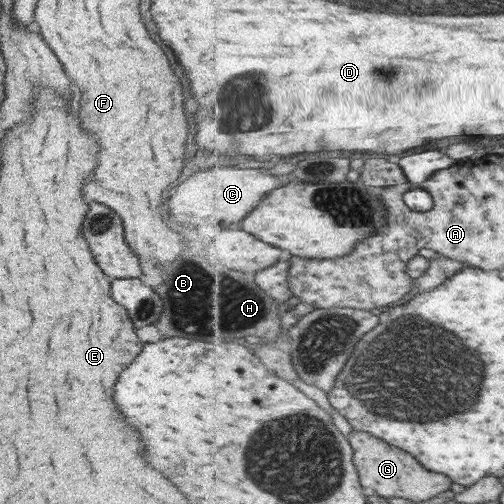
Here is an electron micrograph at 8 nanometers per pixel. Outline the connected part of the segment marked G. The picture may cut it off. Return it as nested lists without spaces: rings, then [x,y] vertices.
[[[351,432],[351,446],[355,448],[355,466],[358,468],[362,485],[365,488],[379,490],[379,497],[385,498],[406,498],[413,502],[425,502],[435,496],[442,496],[441,493],[451,488],[454,480],[449,476],[443,476],[440,472],[431,472],[425,466],[419,464],[419,460],[411,454],[407,454],[401,448],[395,448],[387,444],[385,440],[375,438],[369,432]]]

